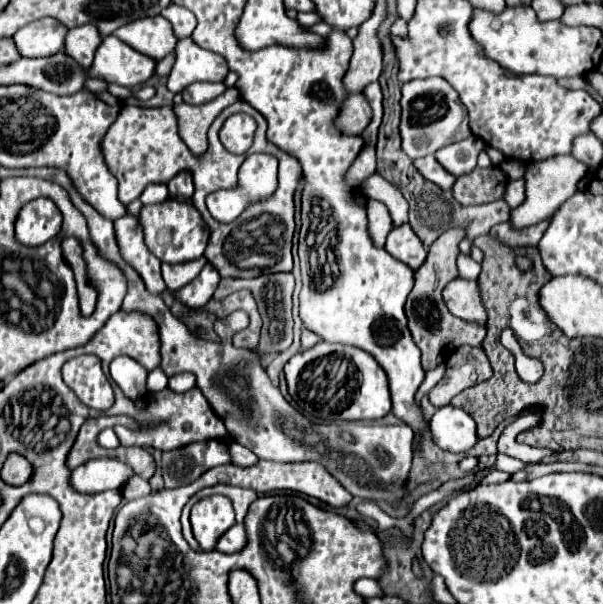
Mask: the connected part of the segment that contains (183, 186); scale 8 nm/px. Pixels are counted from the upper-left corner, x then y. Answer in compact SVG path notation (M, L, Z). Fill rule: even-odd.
M179 172L169 184L169 194L171 196L181 196L181 198L191 198L193 194L193 182L191 182L191 174L187 172Z

